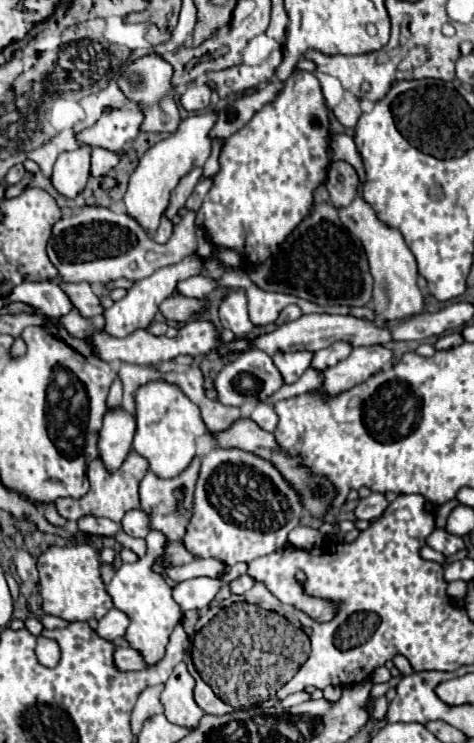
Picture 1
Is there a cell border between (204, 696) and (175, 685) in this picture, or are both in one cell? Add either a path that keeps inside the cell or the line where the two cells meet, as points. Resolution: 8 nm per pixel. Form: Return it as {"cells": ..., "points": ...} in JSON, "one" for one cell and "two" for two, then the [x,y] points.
{"cells":"two","points":[[185,661],[188,671],[196,681],[194,688],[195,701],[203,709],[204,714]]}

